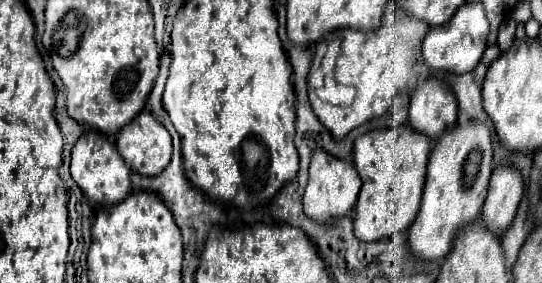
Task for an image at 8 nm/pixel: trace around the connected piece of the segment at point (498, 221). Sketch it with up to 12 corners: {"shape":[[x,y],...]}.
{"shape":[[515,166],[491,174],[483,222],[501,236],[515,218],[523,178]]}

